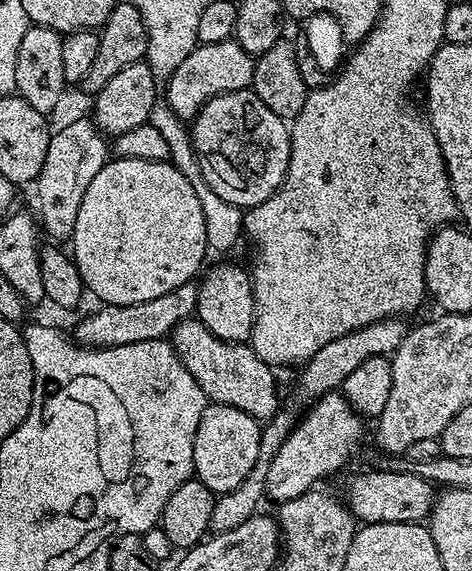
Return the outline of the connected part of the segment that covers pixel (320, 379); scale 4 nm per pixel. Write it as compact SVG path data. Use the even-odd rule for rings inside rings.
M387 318L373 325L366 325L349 335L343 335L341 339L333 339L332 342L325 343L321 351L314 353L305 362L298 370L299 378L296 379L291 394L288 397L286 394L282 398L279 410L261 428L261 451L257 451L257 463L253 463L253 471L249 471L249 475L245 475L244 482L233 491L216 496L210 528L212 534L233 531L233 527L241 527L245 519L256 516L260 512L259 504L267 497L267 476L272 465L275 464L277 451L281 451L281 443L289 439L289 435L297 427L299 420L320 397L325 396L326 393L342 390L345 379L349 379L349 374L357 371L357 367L361 367L365 359L389 357L395 353L409 330L408 324L404 323L402 318Z

